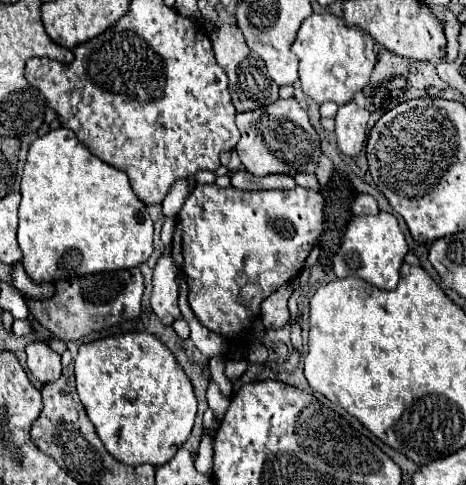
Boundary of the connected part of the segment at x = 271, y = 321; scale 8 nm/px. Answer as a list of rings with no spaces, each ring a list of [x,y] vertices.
[[[284,284],[274,294],[270,294],[262,304],[262,324],[268,330],[278,330],[290,324],[290,310],[288,310],[288,298],[292,296],[292,286]]]

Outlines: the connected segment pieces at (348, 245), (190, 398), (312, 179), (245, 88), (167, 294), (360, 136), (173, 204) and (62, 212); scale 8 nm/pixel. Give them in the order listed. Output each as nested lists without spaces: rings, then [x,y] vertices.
[[[390,212],[376,216],[356,216],[344,234],[338,254],[332,258],[334,274],[338,278],[362,278],[380,290],[394,290],[400,280],[400,266],[408,252],[408,244],[398,226],[398,220]]]
[[[128,332],[118,338],[102,338],[90,344],[82,344],[74,360],[78,396],[92,420],[96,434],[104,442],[106,450],[122,464],[140,466],[166,464],[178,448],[188,440],[196,418],[196,396],[184,370],[176,364],[174,354],[152,334]]]
[[[298,172],[298,174],[294,176],[294,179],[295,179],[296,184],[301,187],[312,189],[318,192],[320,192],[321,190],[321,187],[318,183],[318,180],[315,174],[306,174],[303,172]]]
[[[232,24],[216,26],[210,32],[210,40],[212,40],[212,50],[214,50],[214,56],[216,56],[216,62],[224,68],[224,72],[228,76],[228,88],[230,88],[232,102],[234,102],[234,106],[236,106],[238,112],[266,108],[266,106],[270,106],[278,98],[278,86],[268,76],[264,60],[260,60],[260,56],[256,56],[246,46],[244,36],[242,36],[242,32],[240,32],[238,26],[232,26]]]
[[[162,256],[154,266],[152,278],[152,310],[162,320],[162,324],[172,324],[178,316],[178,282],[176,282],[178,266],[170,256]]]
[[[354,102],[338,108],[336,114],[336,138],[338,148],[344,156],[356,158],[366,144],[366,124],[370,112],[366,108],[356,106]]]
[[[194,177],[188,178],[188,180],[176,180],[176,184],[172,186],[172,190],[168,192],[168,196],[164,198],[162,202],[162,212],[164,216],[168,218],[176,218],[180,209],[182,208],[185,199],[193,191],[196,186]]]
[[[70,128],[50,130],[30,144],[20,192],[18,244],[24,254],[24,270],[36,284],[140,266],[152,254],[152,218],[132,192],[128,176],[96,158]]]

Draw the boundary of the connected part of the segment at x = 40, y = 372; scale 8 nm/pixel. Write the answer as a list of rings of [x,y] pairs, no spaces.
[[[32,342],[26,346],[26,364],[30,372],[42,382],[56,382],[60,378],[62,366],[60,366],[60,356],[44,342]]]

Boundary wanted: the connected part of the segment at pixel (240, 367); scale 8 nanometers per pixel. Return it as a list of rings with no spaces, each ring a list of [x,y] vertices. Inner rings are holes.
[[[244,360],[244,362],[228,362],[224,374],[226,374],[226,378],[228,378],[230,382],[236,382],[246,370],[248,370],[248,362],[246,362],[246,360]]]

